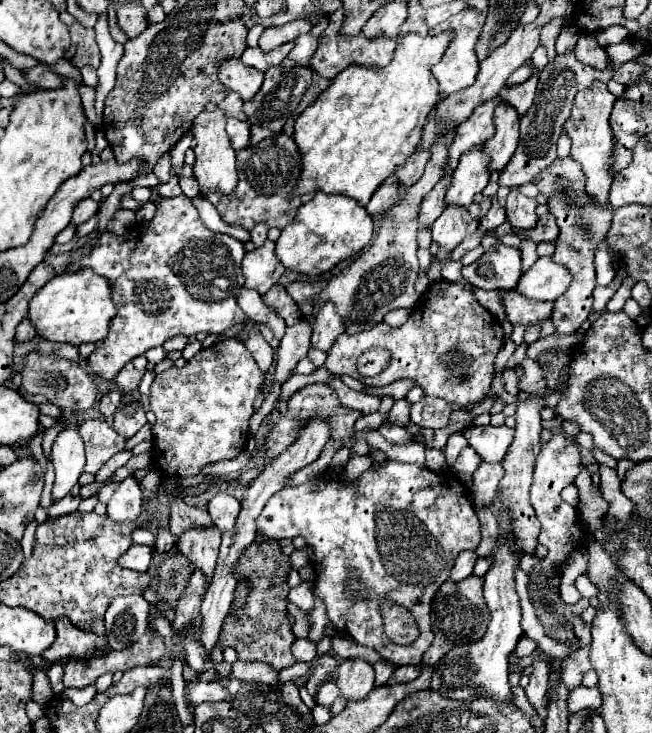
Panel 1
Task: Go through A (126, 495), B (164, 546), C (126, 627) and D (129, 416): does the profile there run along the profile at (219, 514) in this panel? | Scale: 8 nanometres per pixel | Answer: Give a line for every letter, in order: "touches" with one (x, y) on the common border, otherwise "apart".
A: apart
B: apart
C: apart
D: apart

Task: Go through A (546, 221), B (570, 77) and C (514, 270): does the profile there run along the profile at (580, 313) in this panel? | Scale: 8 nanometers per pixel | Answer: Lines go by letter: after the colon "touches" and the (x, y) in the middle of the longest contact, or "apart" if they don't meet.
A: touches (554, 219)
B: touches (542, 170)
C: apart

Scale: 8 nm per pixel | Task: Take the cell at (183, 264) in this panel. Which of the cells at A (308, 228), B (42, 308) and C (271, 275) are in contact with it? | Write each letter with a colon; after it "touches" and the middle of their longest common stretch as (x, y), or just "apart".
A: apart
B: touches (110, 293)
C: touches (242, 273)

